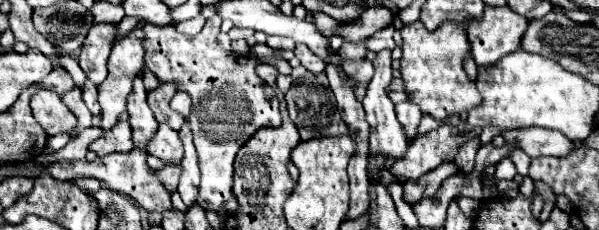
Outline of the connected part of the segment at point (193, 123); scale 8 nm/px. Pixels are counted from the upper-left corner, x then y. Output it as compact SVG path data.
M220 17L208 19L202 33L188 37L174 27L156 27L144 23L144 63L160 83L176 83L192 97L190 127L194 133L194 145L200 165L200 193L196 203L204 209L216 211L224 201L232 197L232 173L234 157L258 129L280 127L278 99L270 85L266 85L254 71L258 61L250 55L228 53L218 47Z

